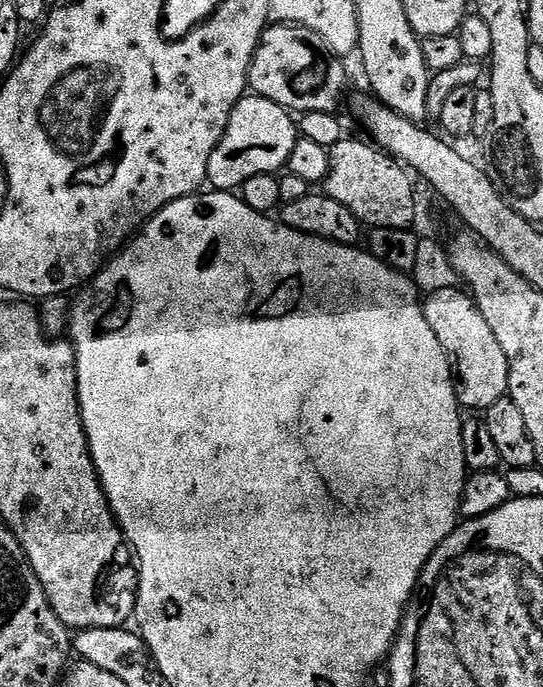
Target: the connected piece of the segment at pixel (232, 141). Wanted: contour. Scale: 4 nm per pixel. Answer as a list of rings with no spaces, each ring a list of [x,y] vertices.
[[[245,94],[234,106],[226,130],[210,154],[207,183],[217,192],[239,190],[254,174],[276,174],[287,165],[298,139],[293,113],[255,94]]]

